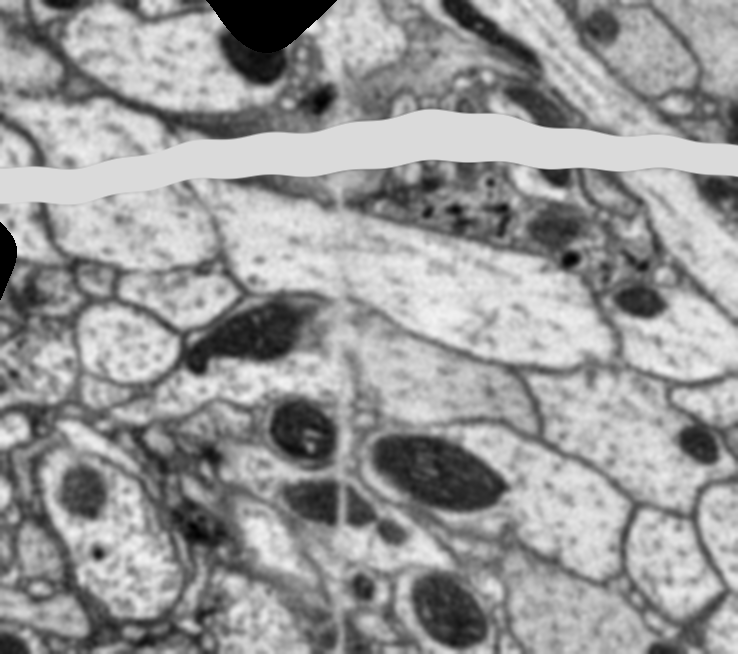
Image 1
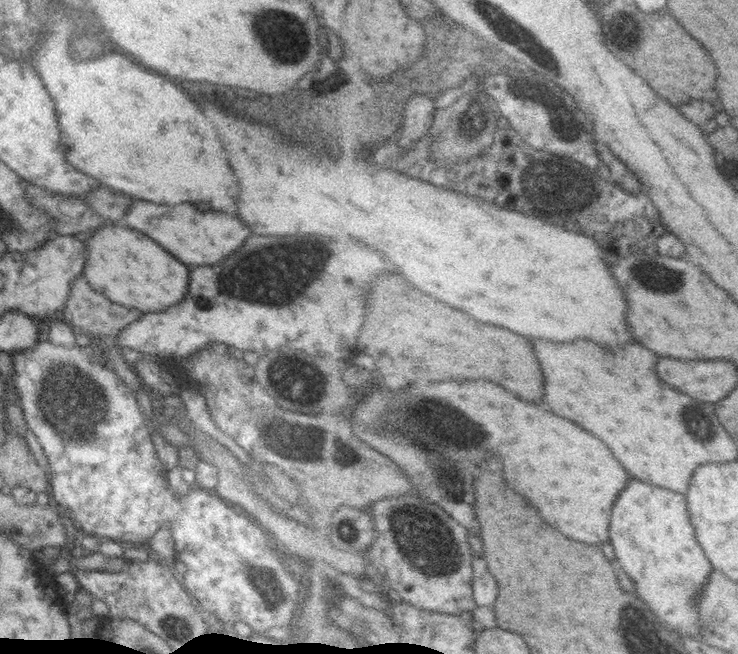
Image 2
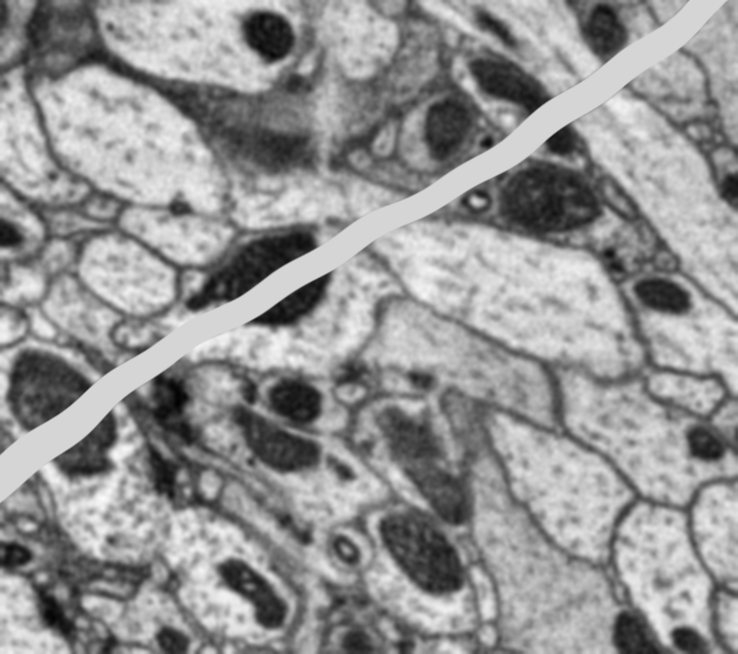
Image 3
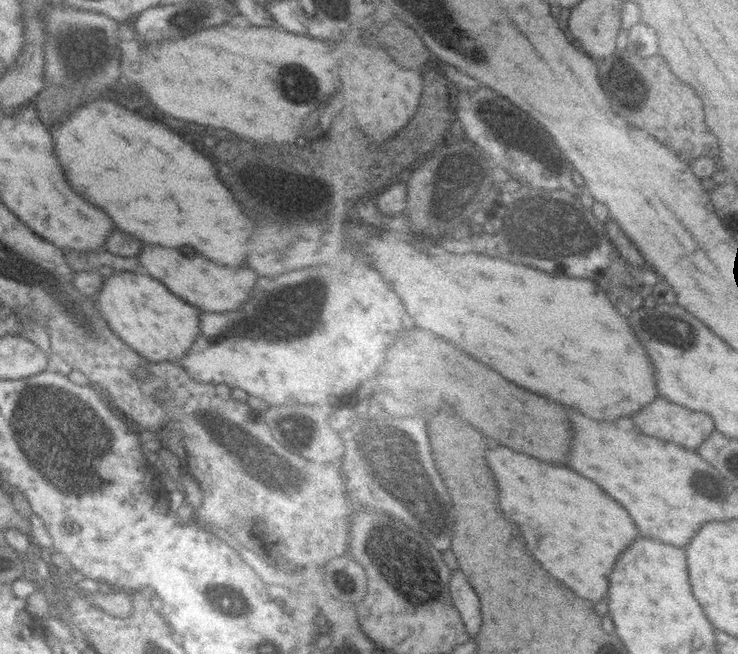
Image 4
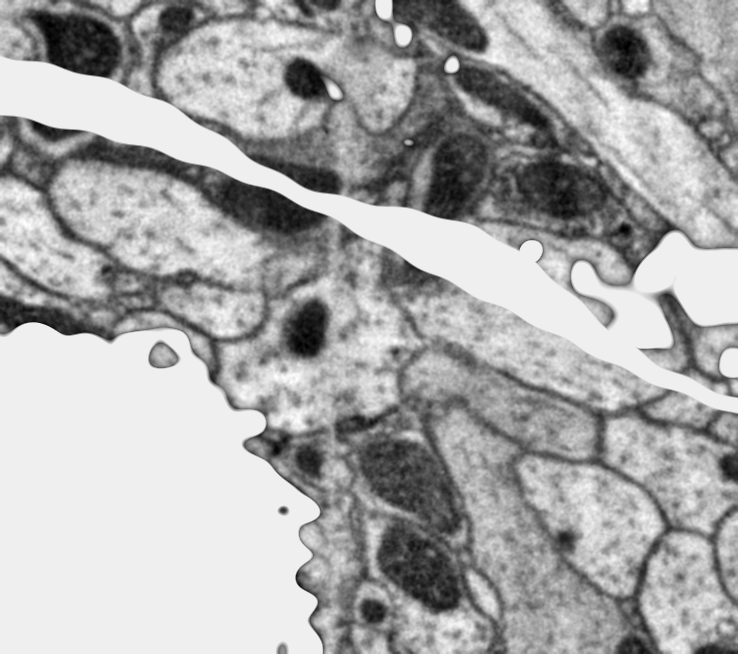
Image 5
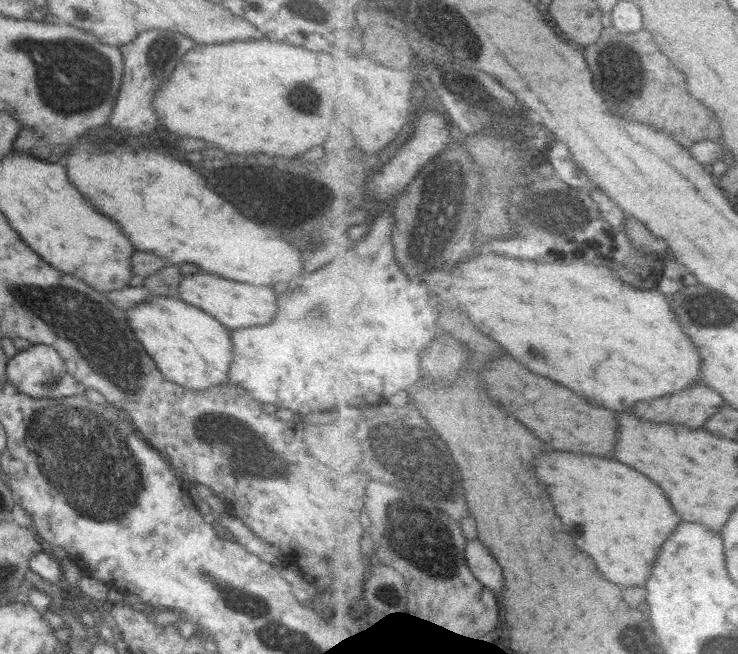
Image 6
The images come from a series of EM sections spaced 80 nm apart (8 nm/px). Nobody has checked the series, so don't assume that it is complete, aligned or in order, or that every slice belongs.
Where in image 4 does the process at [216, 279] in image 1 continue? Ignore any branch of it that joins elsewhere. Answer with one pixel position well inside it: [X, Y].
[209, 287]

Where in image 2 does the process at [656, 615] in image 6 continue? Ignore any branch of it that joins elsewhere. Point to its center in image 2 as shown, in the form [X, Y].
[652, 533]

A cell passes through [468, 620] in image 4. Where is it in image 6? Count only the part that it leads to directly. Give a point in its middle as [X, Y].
[485, 567]

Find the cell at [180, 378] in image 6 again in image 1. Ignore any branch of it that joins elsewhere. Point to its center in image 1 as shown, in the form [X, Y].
[115, 342]

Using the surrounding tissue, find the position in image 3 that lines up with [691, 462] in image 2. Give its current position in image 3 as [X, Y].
[687, 474]

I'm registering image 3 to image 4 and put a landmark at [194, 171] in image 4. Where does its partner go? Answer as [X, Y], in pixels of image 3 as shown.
[181, 131]

